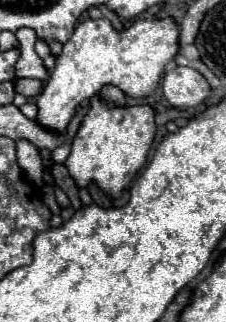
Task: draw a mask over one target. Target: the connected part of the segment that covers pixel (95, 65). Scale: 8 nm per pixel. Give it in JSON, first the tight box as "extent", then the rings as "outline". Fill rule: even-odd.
{"extent":[36,18,178,132],"outline":[[[172,18],[164,20],[134,20],[128,28],[116,30],[110,20],[84,20],[76,26],[70,40],[56,58],[56,66],[36,98],[38,122],[44,128],[64,132],[76,106],[100,92],[104,84],[118,86],[132,98],[144,98],[156,90],[164,68],[178,54],[178,26]]]}

